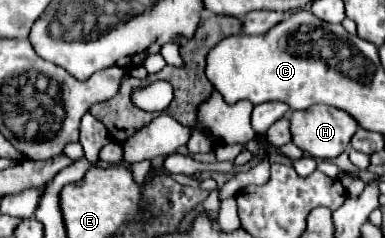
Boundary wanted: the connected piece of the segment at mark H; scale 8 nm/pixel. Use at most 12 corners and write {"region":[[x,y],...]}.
{"region":[[314,105],[290,113],[292,143],[314,159],[334,159],[358,121]]}

